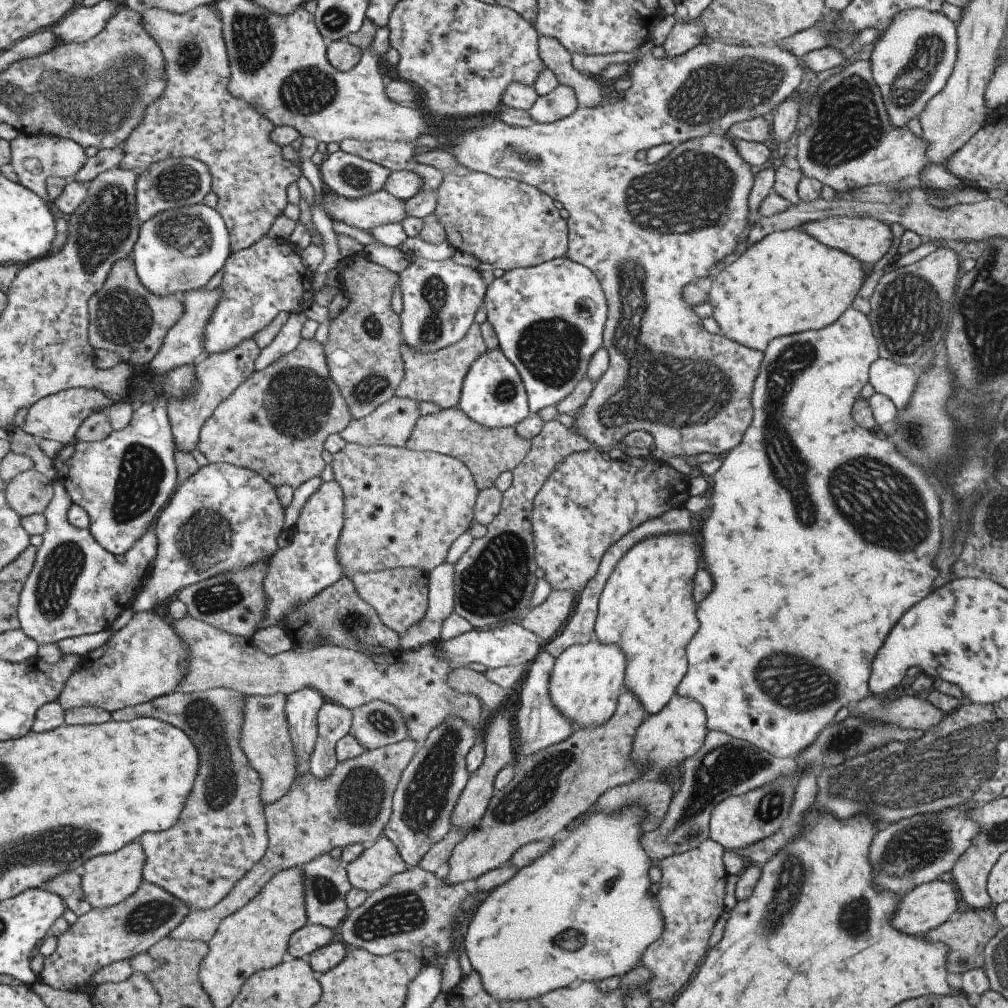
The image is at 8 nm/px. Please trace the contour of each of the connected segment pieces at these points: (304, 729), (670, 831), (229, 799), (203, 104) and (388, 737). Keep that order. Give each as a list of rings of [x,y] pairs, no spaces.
[[[310,686],[286,695],[284,711],[296,752],[296,778],[309,771],[308,760],[316,739],[316,714],[323,701],[322,694]]]
[[[706,731],[699,750],[680,766],[683,777],[677,790],[677,798],[671,801],[660,825],[641,835],[642,849],[650,860],[661,860],[699,846],[708,838],[710,814],[718,802],[725,797],[762,788],[762,784],[775,777],[794,773],[796,766],[792,757],[774,757],[751,743],[733,738],[728,734]]]
[[[217,687],[192,693],[171,692],[150,701],[126,706],[110,713],[110,720],[131,721],[151,717],[182,730],[198,752],[198,769],[193,786],[173,826],[162,831],[144,832],[140,845],[146,861],[142,880],[156,884],[187,903],[191,911],[210,909],[262,856],[268,845],[264,806],[260,797],[260,778],[243,754],[238,740],[243,722],[244,696],[239,691]]]
[[[198,6],[181,14],[151,7],[140,14],[140,23],[162,50],[166,85],[158,100],[144,110],[140,123],[119,145],[123,146],[125,154],[117,167],[127,167],[139,174],[151,163],[166,158],[199,159],[211,172],[210,190],[218,198],[214,209],[226,226],[230,252],[247,248],[265,237],[275,217],[282,213],[287,204],[285,189],[299,178],[300,170],[281,157],[281,147],[268,137],[275,126],[246,102],[233,98],[227,92],[230,75],[228,56],[221,19],[213,6]]]
[[[369,701],[350,710],[352,719],[348,734],[365,751],[400,743],[408,738],[404,718],[390,704]]]

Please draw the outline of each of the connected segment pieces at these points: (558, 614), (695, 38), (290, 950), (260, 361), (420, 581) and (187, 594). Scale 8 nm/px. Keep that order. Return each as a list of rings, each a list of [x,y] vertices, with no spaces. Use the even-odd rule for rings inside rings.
[[[551,591],[543,602],[527,610],[519,624],[536,637],[551,640],[561,630],[575,603],[572,591]]]
[[[699,18],[690,23],[682,23],[676,20],[662,44],[663,52],[665,52],[664,58],[678,57],[691,47],[697,46],[704,37],[704,28]]]
[[[306,923],[290,934],[286,946],[287,957],[306,959],[314,950],[333,942],[331,935],[331,929],[326,926]]]
[[[303,312],[289,314],[273,340],[260,350],[254,364],[255,371],[269,366],[280,356],[290,353],[297,346],[301,339],[300,330],[305,319],[307,318]]]
[[[414,568],[385,569],[374,573],[355,573],[351,576],[353,588],[379,617],[379,620],[399,636],[415,624],[426,611],[428,575]]]
[[[259,561],[246,569],[234,569],[229,573],[212,576],[182,588],[175,594],[175,598],[185,605],[187,615],[191,618],[206,622],[224,633],[250,640],[252,634],[257,630],[256,626],[262,621],[262,612],[264,611],[266,599],[262,591],[261,581],[267,567],[267,562]]]

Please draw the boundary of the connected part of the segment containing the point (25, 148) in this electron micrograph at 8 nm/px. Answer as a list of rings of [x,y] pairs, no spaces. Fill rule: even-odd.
[[[19,134],[8,142],[10,144],[10,164],[18,182],[27,190],[46,200],[46,178],[61,177],[71,180],[73,175],[83,166],[86,156],[83,149],[71,139],[55,138],[55,135]]]

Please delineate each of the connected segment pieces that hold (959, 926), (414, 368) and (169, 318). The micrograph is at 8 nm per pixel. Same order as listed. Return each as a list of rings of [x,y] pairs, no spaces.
[[[991,907],[967,910],[966,913],[959,914],[959,918],[956,920],[947,920],[923,935],[926,941],[939,941],[950,948],[946,957],[946,972],[959,972],[962,974],[971,969],[982,968],[984,945],[1001,927],[992,912]]]
[[[475,322],[468,326],[467,332],[459,342],[432,353],[416,353],[401,341],[400,351],[404,369],[401,382],[397,385],[394,395],[410,398],[415,402],[435,403],[441,409],[457,407],[462,380],[467,369],[486,350],[480,333],[480,325]]]
[[[131,256],[117,261],[107,273],[106,282],[101,289],[86,303],[88,313],[88,341],[94,350],[114,352],[132,367],[145,365],[158,353],[167,331],[179,320],[182,315],[183,305],[179,296],[167,295],[156,297],[151,294],[137,278],[132,264]]]

